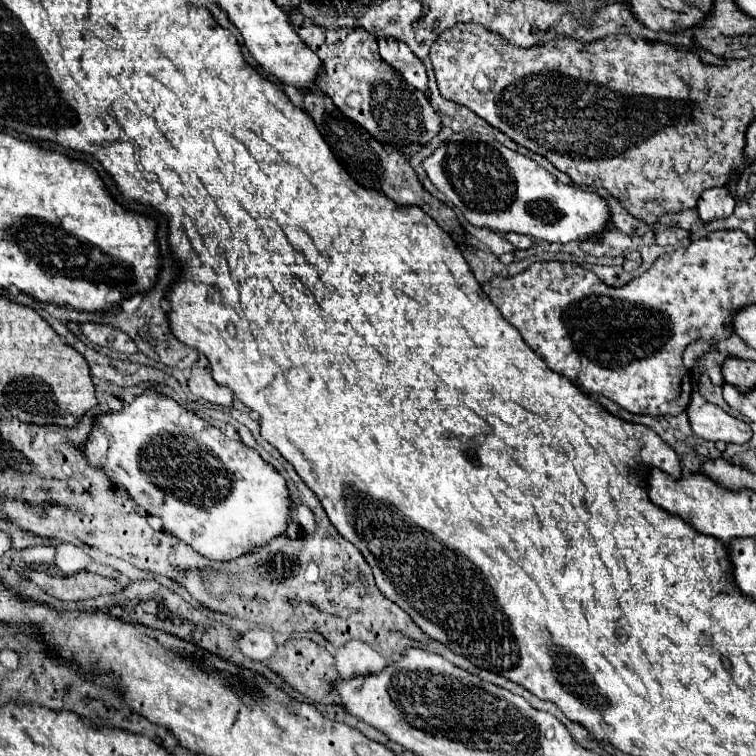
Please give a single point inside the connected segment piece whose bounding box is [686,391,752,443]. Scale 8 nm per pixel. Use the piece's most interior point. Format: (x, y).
(709, 422)

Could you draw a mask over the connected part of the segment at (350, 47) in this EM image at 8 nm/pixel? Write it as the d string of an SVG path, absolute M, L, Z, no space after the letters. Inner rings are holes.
M288 13L292 29L300 39L320 57L322 69L316 77L316 85L326 93L334 105L352 121L362 125L380 143L392 149L414 155L440 131L440 117L430 107L424 93L412 89L396 69L384 63L379 54L376 37L362 28L320 29L304 13Z

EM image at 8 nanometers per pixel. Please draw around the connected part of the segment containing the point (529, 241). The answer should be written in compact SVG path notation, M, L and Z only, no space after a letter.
M510 233L506 235L502 235L502 239L506 239L508 243L512 243L516 249L528 249L528 247L532 247L534 245L534 239L532 237L526 237L526 235L516 235L516 233L512 233L512 237L510 237Z

